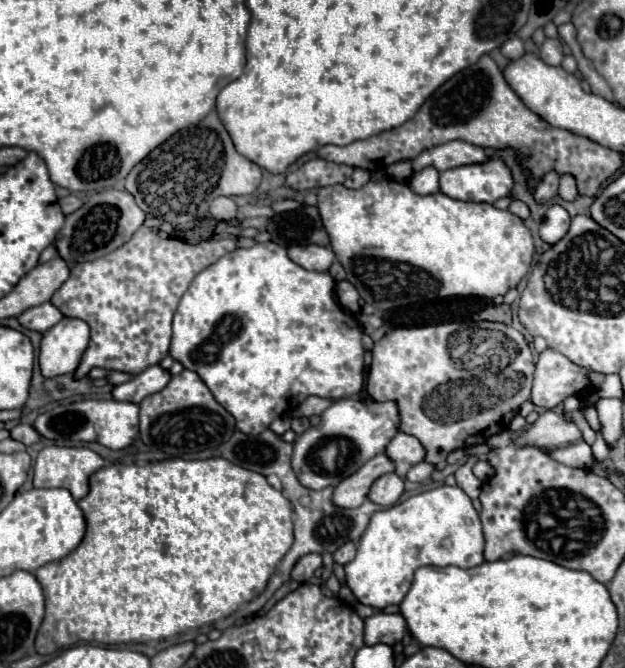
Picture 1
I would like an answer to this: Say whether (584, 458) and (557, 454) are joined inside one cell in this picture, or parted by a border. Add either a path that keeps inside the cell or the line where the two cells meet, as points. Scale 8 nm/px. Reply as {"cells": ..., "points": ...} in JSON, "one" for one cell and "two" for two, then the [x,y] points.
{"cells":"one","points":[[571,457]]}

